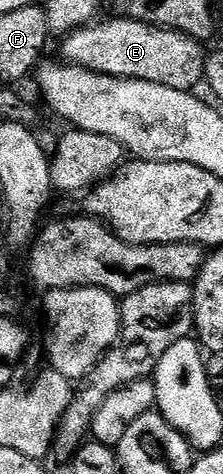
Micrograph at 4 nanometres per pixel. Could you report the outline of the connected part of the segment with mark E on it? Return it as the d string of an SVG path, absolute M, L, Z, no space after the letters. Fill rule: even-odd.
M126 16L112 22L99 21L73 30L62 39L62 61L105 76L149 80L149 84L165 84L165 88L178 90L194 91L195 85L203 82L205 50L196 38Z

